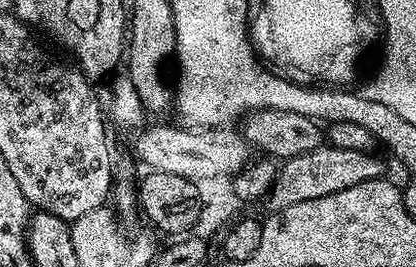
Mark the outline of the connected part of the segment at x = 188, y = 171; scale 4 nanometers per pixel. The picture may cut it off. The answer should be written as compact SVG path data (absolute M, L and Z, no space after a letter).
M146 125L136 131L133 150L150 171L171 172L194 180L207 176L230 177L250 165L251 147L244 133L237 128L180 128Z

